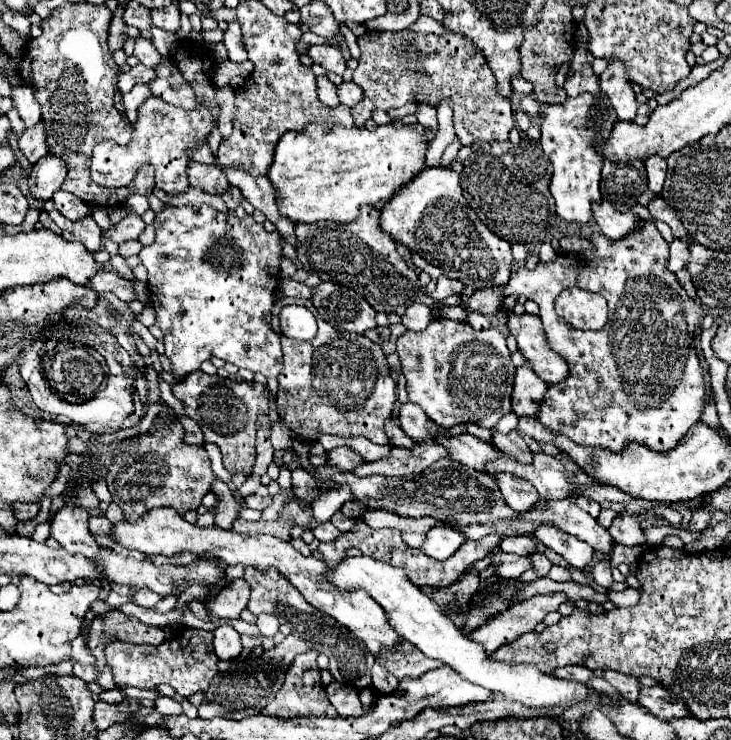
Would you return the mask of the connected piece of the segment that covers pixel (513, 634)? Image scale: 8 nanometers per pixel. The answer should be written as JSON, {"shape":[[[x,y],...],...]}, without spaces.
{"shape":[[[564,592],[538,594],[528,600],[522,600],[514,604],[512,610],[506,610],[506,614],[500,614],[498,618],[490,620],[488,626],[474,630],[470,634],[470,640],[484,644],[486,652],[492,654],[502,644],[508,644],[522,636],[524,632],[534,630],[534,626],[540,624],[548,612],[558,610],[558,606],[566,600],[568,598]]]}

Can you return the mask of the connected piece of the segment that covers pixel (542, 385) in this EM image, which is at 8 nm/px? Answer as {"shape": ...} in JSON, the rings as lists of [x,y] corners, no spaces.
{"shape":[[[526,362],[516,370],[514,390],[512,390],[512,410],[516,416],[536,416],[546,394],[546,382],[540,380],[530,364]]]}

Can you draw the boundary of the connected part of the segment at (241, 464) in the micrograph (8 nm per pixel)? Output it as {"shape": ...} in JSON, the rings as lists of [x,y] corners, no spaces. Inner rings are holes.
{"shape":[[[196,370],[194,374],[188,374],[182,382],[178,382],[172,392],[178,400],[182,400],[184,414],[188,418],[192,418],[202,428],[204,442],[214,442],[220,448],[224,468],[230,474],[242,472],[242,474],[250,476],[254,460],[256,460],[256,424],[258,424],[258,416],[270,412],[270,390],[268,390],[268,386],[262,386],[262,384],[256,384],[256,382],[244,382],[244,380],[236,380],[236,378],[220,378],[220,376],[212,378],[212,376],[204,374],[202,370]]]}

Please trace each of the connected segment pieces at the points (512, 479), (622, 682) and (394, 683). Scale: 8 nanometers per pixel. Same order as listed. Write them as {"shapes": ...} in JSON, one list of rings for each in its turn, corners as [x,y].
{"shapes":[[[[498,474],[498,486],[510,508],[516,512],[526,512],[538,500],[538,492],[534,490],[534,486],[530,486],[530,482],[514,474]]],[[[606,670],[604,672],[604,678],[630,702],[636,702],[638,700],[638,694],[640,694],[640,680],[634,678],[634,676],[624,676],[624,674],[618,674],[614,670]]],[[[376,662],[372,666],[372,688],[378,694],[388,694],[398,688],[398,680],[392,674],[386,674],[386,670],[382,670],[382,666],[378,666]]]]}

